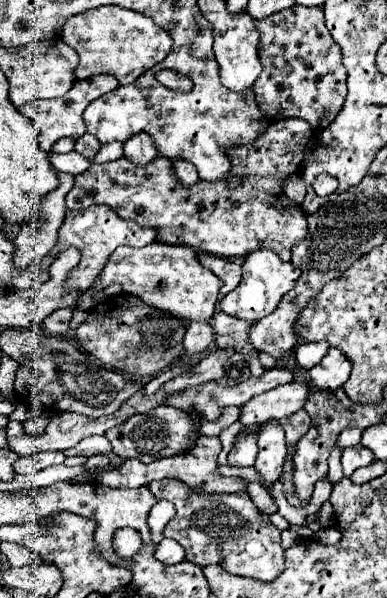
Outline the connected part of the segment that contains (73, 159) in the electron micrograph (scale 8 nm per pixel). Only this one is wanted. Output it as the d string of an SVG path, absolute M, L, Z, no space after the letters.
M72 151L66 155L58 155L58 153L50 153L50 163L56 167L56 171L62 173L70 173L70 175L80 175L84 173L84 169L90 167L90 161L86 157L82 157L80 153Z

